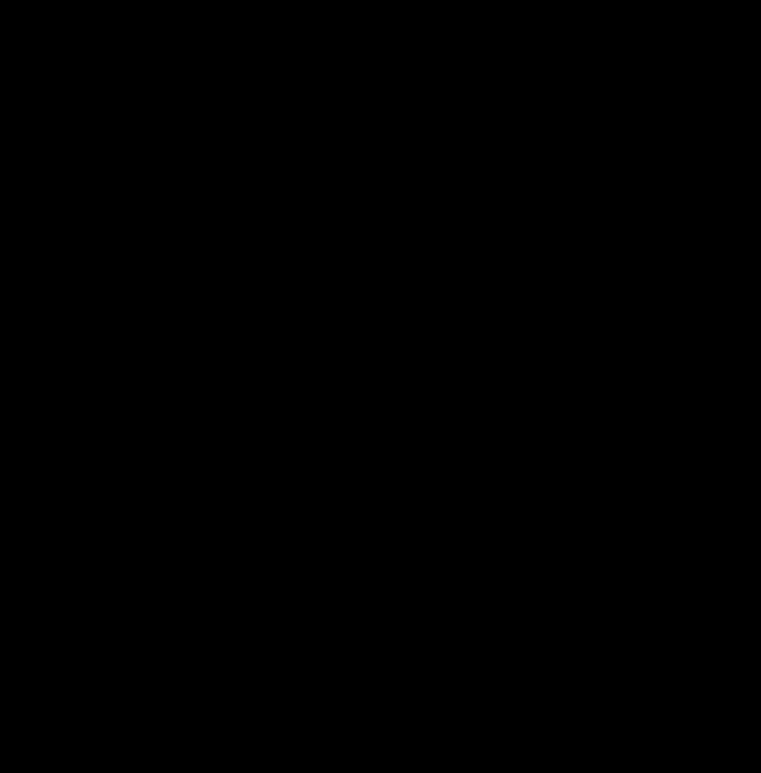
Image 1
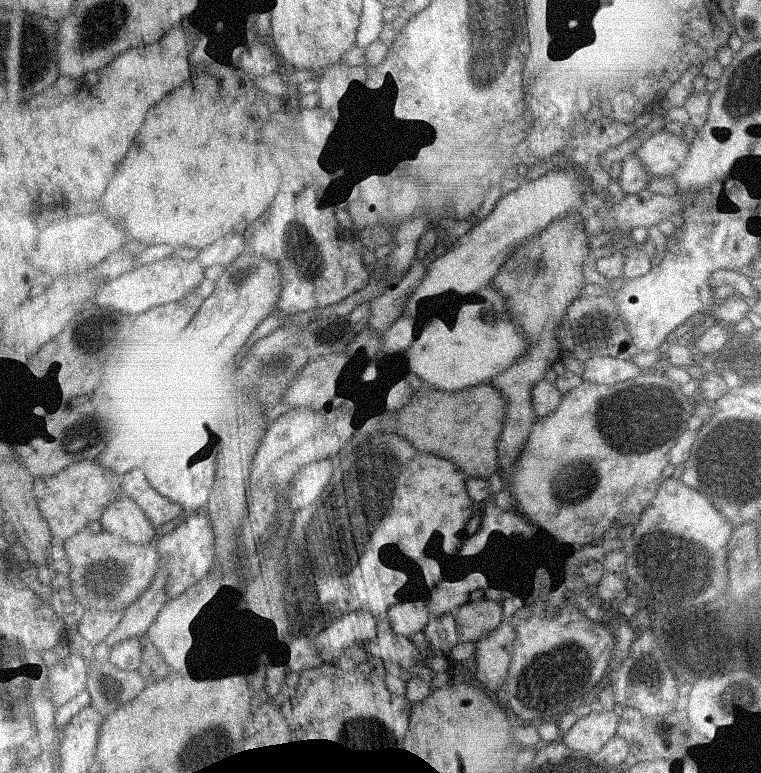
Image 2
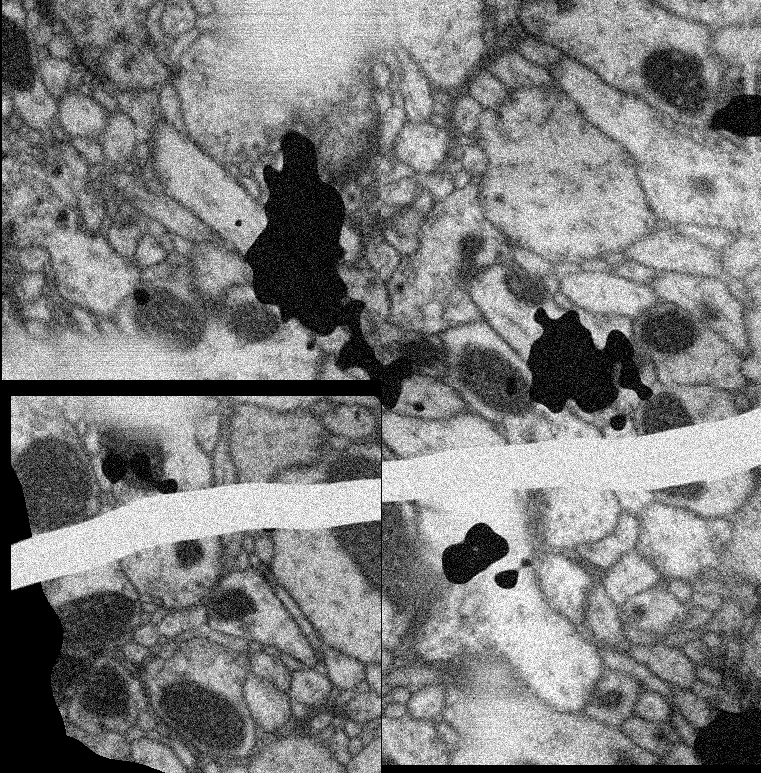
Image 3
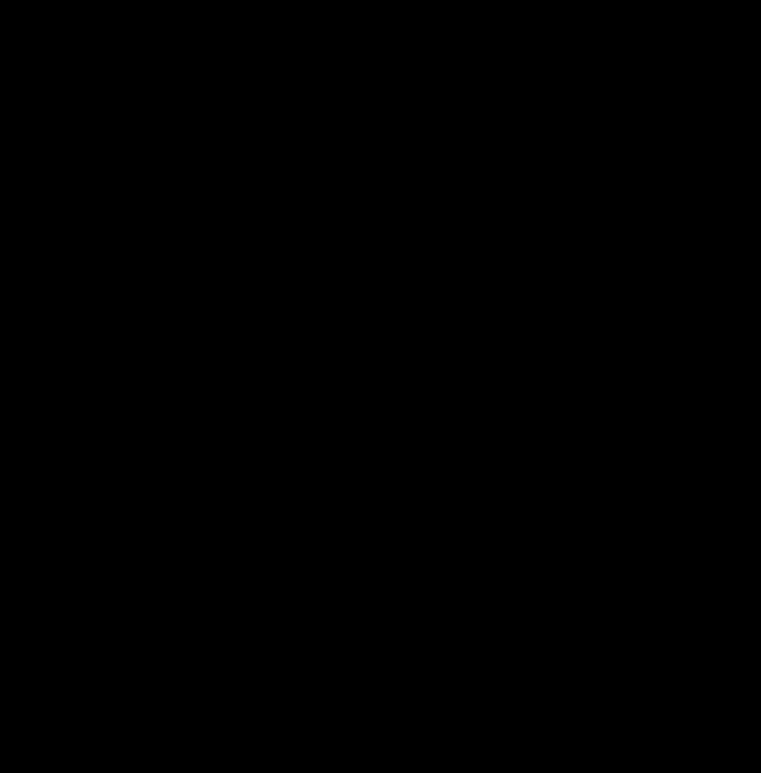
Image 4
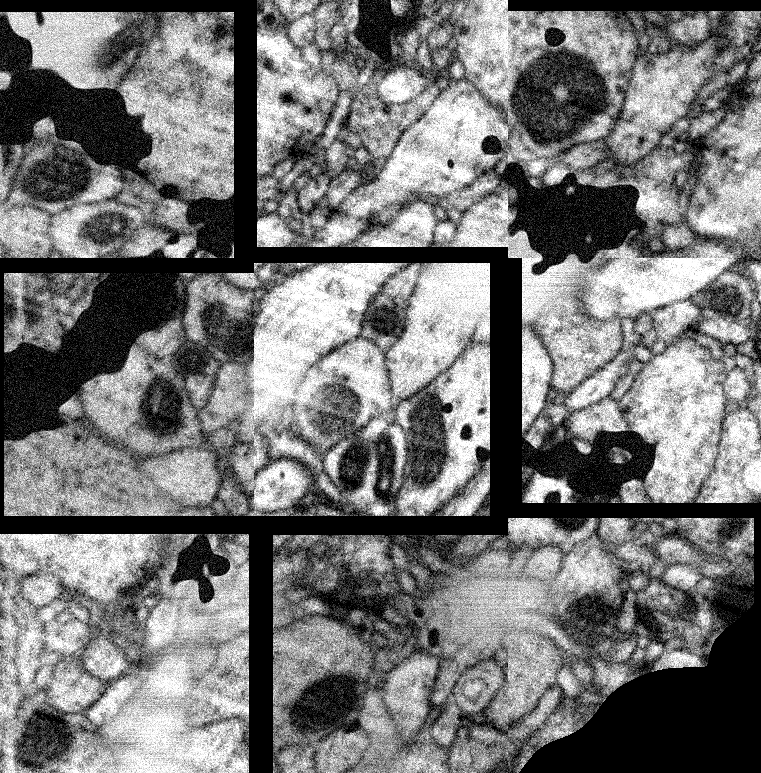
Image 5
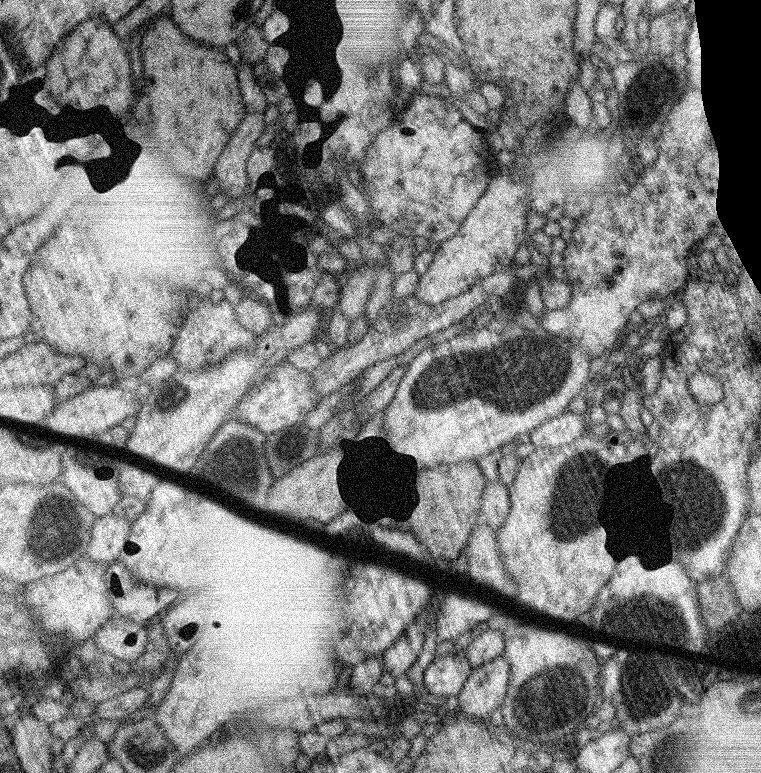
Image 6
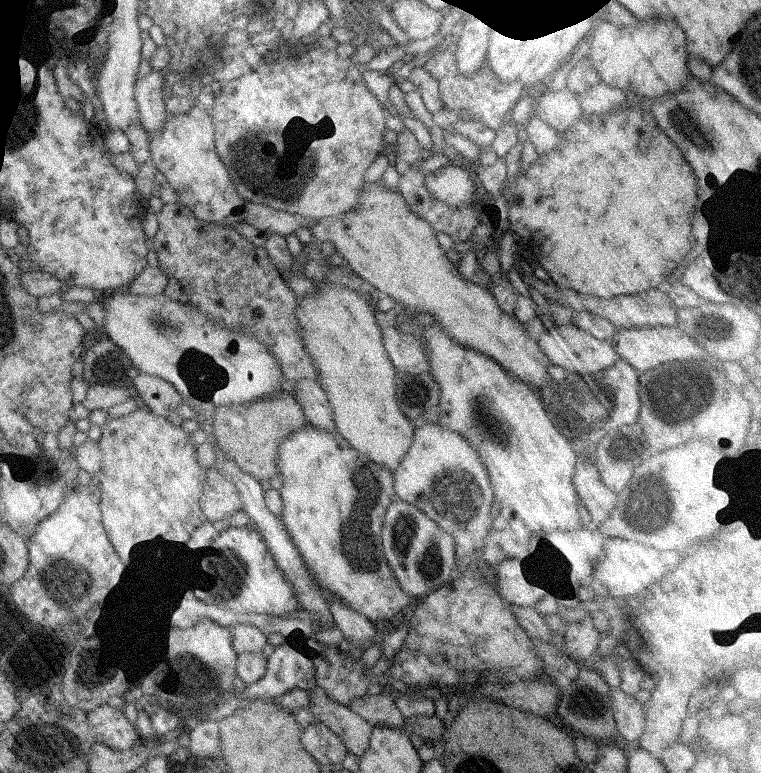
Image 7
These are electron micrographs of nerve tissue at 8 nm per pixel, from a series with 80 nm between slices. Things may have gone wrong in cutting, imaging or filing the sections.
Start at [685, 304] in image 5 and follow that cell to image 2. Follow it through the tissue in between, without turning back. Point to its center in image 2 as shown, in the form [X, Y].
[607, 371]

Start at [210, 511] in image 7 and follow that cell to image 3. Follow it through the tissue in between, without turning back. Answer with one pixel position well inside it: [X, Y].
[207, 430]

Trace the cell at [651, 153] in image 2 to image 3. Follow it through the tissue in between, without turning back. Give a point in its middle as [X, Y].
[76, 114]

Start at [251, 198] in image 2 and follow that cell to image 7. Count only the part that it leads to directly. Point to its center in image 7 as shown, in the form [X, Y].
[608, 213]

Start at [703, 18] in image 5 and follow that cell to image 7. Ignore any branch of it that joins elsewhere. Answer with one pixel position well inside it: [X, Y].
[147, 91]

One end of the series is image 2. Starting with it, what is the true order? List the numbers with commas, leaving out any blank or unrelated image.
2, 3, 6, 7, 5

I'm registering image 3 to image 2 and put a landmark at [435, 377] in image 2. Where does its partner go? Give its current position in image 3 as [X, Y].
[313, 406]

